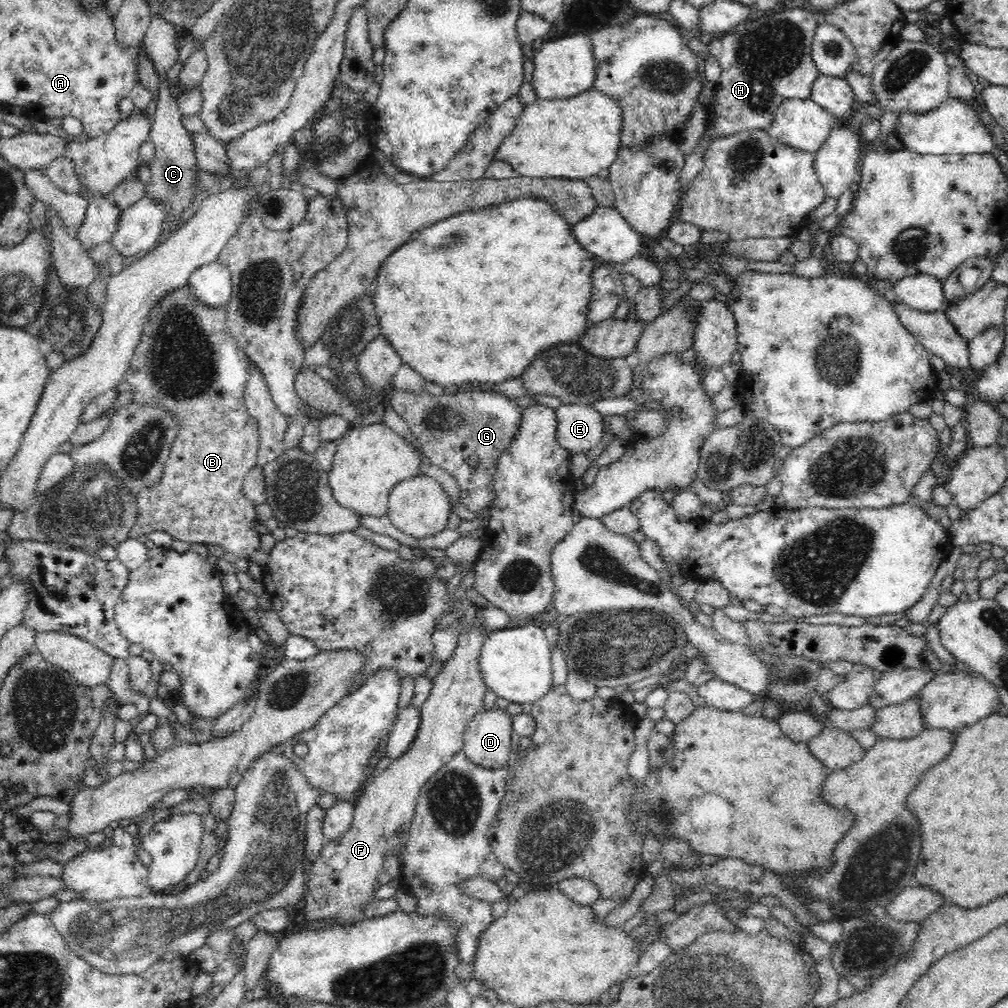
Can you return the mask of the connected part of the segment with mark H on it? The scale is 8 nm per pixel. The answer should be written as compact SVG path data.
M794 8L794 10L786 10L786 12L778 12L778 14L772 14L772 16L764 16L764 18L758 18L758 20L752 20L752 22L743 22L738 26L735 26L732 30L726 32L721 38L716 38L711 41L708 45L709 54L713 56L715 62L720 63L722 67L722 74L717 80L714 88L714 102L707 105L707 129L705 130L703 136L700 138L699 143L704 144L708 136L713 137L725 137L726 135L734 134L735 132L740 132L743 130L752 129L764 129L768 130L769 126L772 124L773 114L776 112L777 106L782 104L786 100L792 99L805 99L811 96L813 82L820 76L819 70L814 64L813 58L811 57L811 46L812 41L819 25L818 20L814 17L812 11L806 11L806 9L800 10L800 8Z

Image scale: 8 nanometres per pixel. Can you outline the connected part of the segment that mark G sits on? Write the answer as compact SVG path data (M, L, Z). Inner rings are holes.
M478 388L449 389L442 396L431 395L424 390L422 392L406 392L394 389L390 404L408 423L412 435L420 442L426 462L438 465L442 470L454 476L460 487L459 502L464 504L468 510L476 513L484 508L489 508L496 498L496 491L493 490L493 478L496 472L497 458L520 430L522 408L516 401L509 399L502 392L482 391Z

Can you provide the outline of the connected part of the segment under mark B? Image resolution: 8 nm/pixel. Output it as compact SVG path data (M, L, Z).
M189 284L180 288L180 290L172 290L168 292L150 312L148 316L148 324L144 326L144 334L139 338L136 352L130 360L130 366L124 373L124 380L130 384L132 390L132 401L140 406L159 406L165 408L167 412L171 412L172 417L176 419L176 423L180 425L178 428L178 436L174 439L171 446L171 452L162 472L162 478L145 490L139 492L137 496L137 519L135 525L130 531L129 537L136 539L138 536L150 534L155 530L163 530L168 532L172 538L189 542L190 544L197 542L205 545L220 544L224 552L234 554L236 558L245 558L248 560L250 554L255 550L260 549L260 533L254 529L254 524L260 522L257 520L254 504L246 498L243 493L243 484L248 476L248 472L256 467L258 442L260 442L260 432L257 426L257 421L248 412L248 407L245 405L245 386L249 379L251 361L243 349L240 349L239 344L232 334L228 333L228 314L225 308L213 308L201 302L193 294Z

